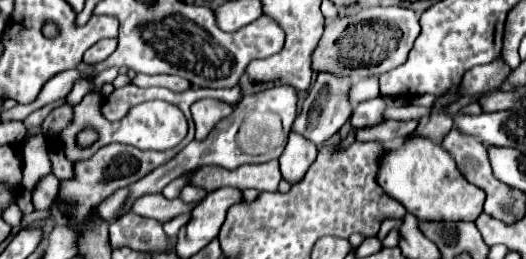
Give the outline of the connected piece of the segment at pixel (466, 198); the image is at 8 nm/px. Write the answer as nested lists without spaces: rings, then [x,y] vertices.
[[[421,136],[407,140],[403,148],[387,154],[387,166],[383,162],[379,184],[383,184],[383,190],[399,200],[405,210],[417,216],[417,220],[421,222],[473,222],[483,212],[483,190],[463,178],[463,174],[455,166],[455,160],[447,150],[441,148],[441,144],[435,144]]]

